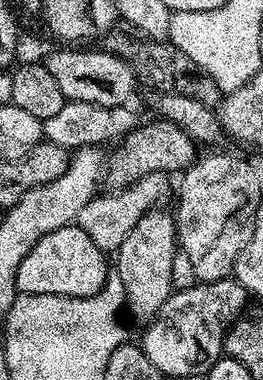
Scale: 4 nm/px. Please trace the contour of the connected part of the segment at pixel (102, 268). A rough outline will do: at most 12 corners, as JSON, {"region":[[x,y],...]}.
{"region":[[73,223],[18,263],[17,294],[89,297],[110,261]]}

